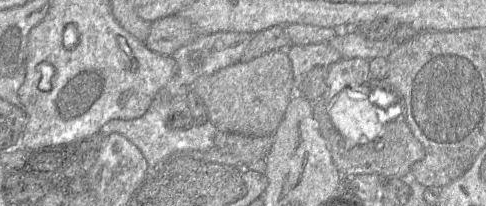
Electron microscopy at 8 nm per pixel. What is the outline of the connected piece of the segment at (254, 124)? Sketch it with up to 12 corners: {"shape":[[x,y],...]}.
{"shape":[[286,49],[200,77],[218,131],[274,134],[297,94]]}

